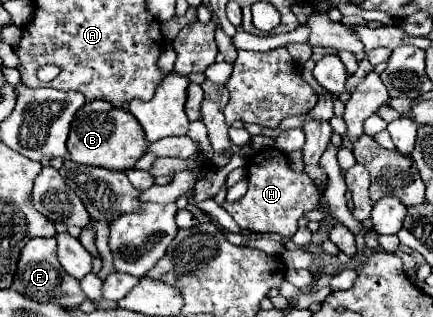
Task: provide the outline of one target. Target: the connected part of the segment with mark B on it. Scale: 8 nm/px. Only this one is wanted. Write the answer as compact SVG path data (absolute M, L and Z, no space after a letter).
M90 101L86 103L74 117L68 137L68 151L74 163L80 165L98 165L108 169L132 169L136 161L144 155L144 147L148 141L144 139L144 131L132 113L112 107L108 101Z

